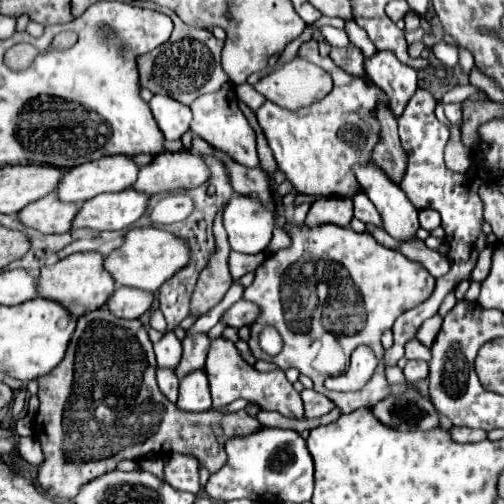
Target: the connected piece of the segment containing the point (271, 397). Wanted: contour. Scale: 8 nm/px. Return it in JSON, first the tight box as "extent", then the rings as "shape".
{"extent":[205,336,303,418],"shape":[[[223,336],[213,340],[209,354],[207,354],[205,370],[207,370],[207,376],[209,376],[213,408],[221,408],[221,406],[231,404],[237,398],[245,398],[247,402],[257,404],[263,410],[275,410],[275,412],[279,412],[287,418],[301,418],[303,416],[301,394],[289,384],[289,380],[285,378],[285,372],[281,372],[281,370],[277,370],[277,372],[257,372],[255,366],[247,364],[241,358],[235,344],[231,340],[225,340]]]}

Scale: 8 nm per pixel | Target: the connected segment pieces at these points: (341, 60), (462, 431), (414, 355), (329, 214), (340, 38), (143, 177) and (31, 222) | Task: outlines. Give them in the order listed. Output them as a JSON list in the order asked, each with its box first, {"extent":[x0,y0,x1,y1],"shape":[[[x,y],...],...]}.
[{"extent":[329,44,365,76],"shape":[[[353,44],[349,48],[333,48],[329,56],[345,72],[355,74],[355,76],[365,76],[365,70],[363,70],[363,52],[359,48],[355,48]]]},{"extent":[449,428,487,442],"shape":[[[451,428],[449,430],[453,440],[457,442],[481,442],[487,438],[487,432],[485,430],[471,430],[471,428]]]},{"extent":[405,338,431,362],"shape":[[[413,338],[413,340],[409,340],[405,344],[405,358],[429,362],[431,360],[431,352],[429,352],[429,348],[425,344],[421,344],[417,338]]]},{"extent":[305,196,353,226],"shape":[[[323,196],[311,204],[305,224],[309,226],[317,226],[317,224],[347,226],[351,218],[353,218],[353,200],[351,198]]]},{"extent":[321,26,349,46],"shape":[[[323,26],[321,28],[325,40],[331,44],[331,46],[349,46],[349,38],[345,34],[345,30],[337,30],[337,28],[329,28],[329,26]]]},{"extent":[133,150,209,196],"shape":[[[189,150],[183,152],[161,152],[157,154],[147,166],[141,168],[137,176],[137,184],[133,184],[133,190],[145,192],[147,196],[161,194],[161,192],[177,192],[177,190],[191,190],[201,186],[209,178],[209,168],[203,162],[201,156],[191,154]]]},{"extent":[17,194,77,234],"shape":[[[49,194],[25,206],[17,212],[17,218],[23,226],[35,228],[43,234],[63,234],[71,230],[71,220],[77,214],[77,208],[77,204],[65,204],[57,194]]]}]

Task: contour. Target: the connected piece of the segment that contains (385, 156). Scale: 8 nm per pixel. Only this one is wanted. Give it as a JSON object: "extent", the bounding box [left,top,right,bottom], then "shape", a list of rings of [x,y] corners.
{"extent":[371,106,405,184],"shape":[[[381,106],[377,110],[377,120],[381,122],[381,142],[375,146],[371,160],[393,180],[395,184],[401,182],[401,176],[405,174],[405,150],[401,148],[399,134],[397,134],[397,120],[395,116]]]}

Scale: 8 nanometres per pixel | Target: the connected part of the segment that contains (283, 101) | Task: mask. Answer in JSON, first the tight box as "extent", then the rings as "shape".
{"extent":[257,56,331,110],"shape":[[[299,56],[275,70],[275,76],[263,78],[257,92],[287,110],[299,110],[319,102],[331,92],[331,76],[319,66]]]}

